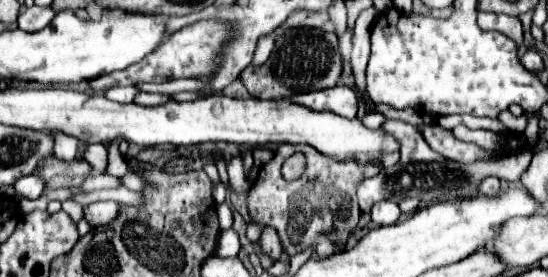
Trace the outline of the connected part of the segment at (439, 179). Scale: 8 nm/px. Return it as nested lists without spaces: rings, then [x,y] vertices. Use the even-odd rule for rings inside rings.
[[[388,119],[382,127],[388,129],[388,133],[392,133],[400,141],[400,145],[404,145],[404,149],[402,149],[402,157],[400,157],[396,167],[384,169],[376,177],[364,179],[364,181],[358,183],[356,195],[358,195],[358,203],[360,203],[362,213],[370,213],[372,205],[382,201],[382,199],[402,199],[402,197],[408,197],[408,195],[418,197],[426,205],[436,203],[436,201],[454,201],[456,197],[470,197],[470,195],[474,195],[474,187],[488,175],[496,175],[502,181],[518,183],[522,173],[528,169],[530,159],[532,159],[532,153],[518,151],[518,155],[510,153],[510,155],[502,157],[500,161],[462,165],[462,163],[448,161],[448,159],[440,157],[440,153],[432,151],[428,147],[428,143],[424,141],[422,133],[410,123]]]

